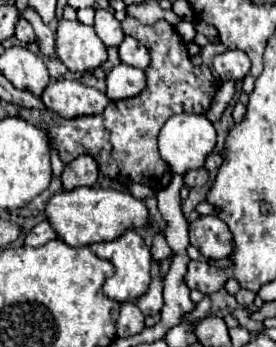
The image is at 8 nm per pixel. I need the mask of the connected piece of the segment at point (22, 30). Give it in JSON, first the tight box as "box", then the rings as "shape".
{"box":[16,18,36,44],"shape":[[[24,18],[18,20],[18,24],[16,24],[16,38],[18,38],[22,44],[30,44],[30,42],[36,40],[36,38],[34,38],[34,30],[32,30],[32,26],[30,26],[28,20],[24,20]]]}

